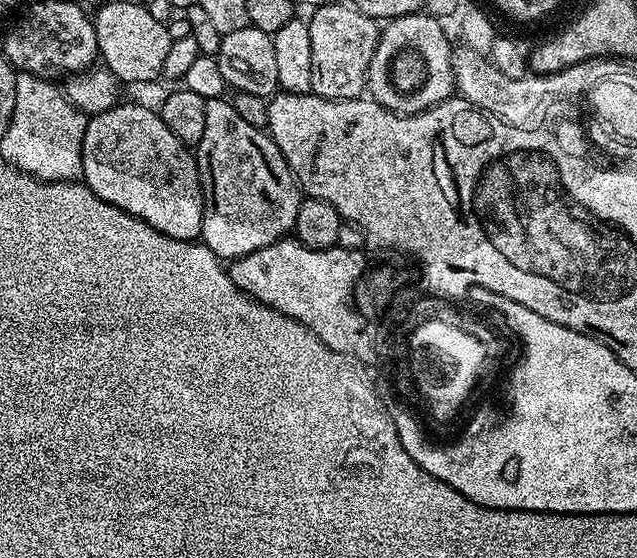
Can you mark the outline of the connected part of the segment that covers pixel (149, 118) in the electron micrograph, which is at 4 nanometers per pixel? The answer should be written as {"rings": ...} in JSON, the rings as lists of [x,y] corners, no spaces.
{"rings":[[[118,103],[112,109],[92,114],[83,135],[83,181],[99,199],[143,219],[143,223],[171,235],[171,239],[195,241],[201,236],[205,200],[197,158],[190,146],[171,135],[156,108]]]}

